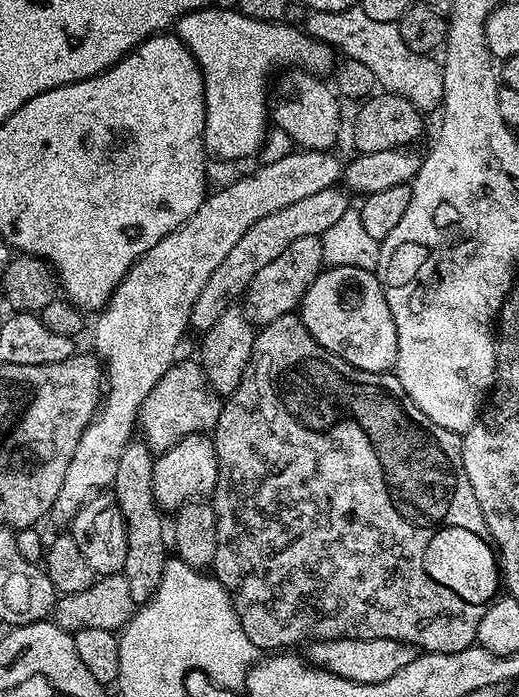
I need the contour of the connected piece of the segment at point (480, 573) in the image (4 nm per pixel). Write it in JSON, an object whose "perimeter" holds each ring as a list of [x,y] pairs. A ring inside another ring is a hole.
{"perimeter":[[[293,314],[274,318],[274,322],[263,325],[257,331],[252,361],[248,363],[248,368],[244,372],[238,390],[234,390],[232,395],[223,401],[220,417],[214,429],[214,439],[216,441],[218,478],[216,479],[216,488],[210,497],[210,503],[216,512],[216,521],[218,522],[218,550],[214,550],[212,568],[216,579],[224,585],[224,589],[228,591],[233,604],[236,605],[236,617],[240,619],[241,630],[246,634],[246,638],[250,638],[250,642],[256,649],[288,650],[291,649],[288,648],[291,644],[302,643],[301,645],[303,645],[305,642],[313,640],[365,640],[366,638],[401,640],[424,652],[457,652],[476,644],[478,622],[482,622],[482,614],[486,614],[488,605],[497,599],[496,587],[498,589],[501,587],[502,569],[498,563],[498,553],[491,541],[492,535],[486,526],[486,518],[482,518],[482,506],[478,506],[478,498],[474,498],[474,486],[470,486],[470,478],[466,478],[466,470],[462,462],[464,441],[461,433],[446,430],[446,426],[438,426],[438,422],[426,418],[426,414],[422,414],[422,410],[418,410],[418,406],[414,406],[414,402],[406,394],[406,390],[402,390],[402,382],[391,371],[358,370],[354,366],[350,366],[350,362],[338,358],[338,354],[330,354],[330,350],[318,346],[318,342],[308,333],[299,315]]]}

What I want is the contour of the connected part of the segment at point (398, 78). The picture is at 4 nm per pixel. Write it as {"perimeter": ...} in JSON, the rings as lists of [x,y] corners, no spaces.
{"perimeter":[[[357,4],[342,11],[311,11],[305,17],[304,30],[335,51],[341,51],[340,54],[347,59],[365,63],[385,93],[406,98],[421,112],[441,107],[444,98],[441,63],[431,55],[418,55],[410,50],[402,39],[398,22],[375,21],[367,17],[366,12]]]}

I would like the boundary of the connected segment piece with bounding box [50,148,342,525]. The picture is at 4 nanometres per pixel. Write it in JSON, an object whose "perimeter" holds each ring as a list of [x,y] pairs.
{"perimeter":[[[310,148],[307,150],[294,150],[286,158],[278,158],[278,162],[270,162],[269,164],[260,164],[257,172],[253,176],[244,176],[237,184],[228,184],[221,192],[216,192],[207,197],[204,205],[198,209],[188,219],[181,228],[174,230],[166,238],[162,238],[162,242],[158,242],[158,246],[154,246],[144,256],[136,261],[130,271],[124,275],[122,282],[114,290],[114,294],[108,299],[108,304],[99,313],[100,316],[96,320],[96,349],[95,355],[102,361],[103,367],[106,369],[106,391],[102,396],[100,411],[96,413],[95,418],[88,423],[86,430],[82,434],[82,438],[78,438],[78,446],[74,450],[74,458],[70,458],[70,466],[66,466],[66,479],[62,481],[62,490],[58,490],[58,498],[54,498],[54,506],[50,513],[50,520],[56,524],[67,525],[78,514],[78,510],[82,510],[82,506],[86,506],[86,502],[93,500],[95,496],[101,495],[105,490],[111,489],[114,482],[114,474],[118,474],[118,462],[122,459],[122,450],[126,450],[128,441],[133,439],[134,433],[138,428],[138,417],[140,415],[140,407],[146,398],[146,394],[150,394],[150,390],[154,390],[154,386],[158,386],[158,382],[166,374],[166,370],[170,370],[172,365],[178,359],[176,347],[180,344],[184,332],[189,331],[188,323],[190,322],[190,310],[194,310],[194,302],[198,302],[198,294],[202,294],[202,286],[206,286],[210,274],[214,274],[214,270],[218,270],[218,266],[226,258],[226,254],[230,254],[231,248],[236,245],[238,238],[242,238],[242,234],[246,234],[246,230],[250,230],[250,226],[254,226],[254,222],[258,222],[258,218],[266,218],[266,214],[274,214],[274,210],[282,210],[282,206],[290,206],[290,202],[299,202],[302,198],[309,197],[310,194],[318,194],[318,190],[326,190],[333,187],[341,179],[342,176],[342,160],[336,157],[337,153],[332,150],[321,150],[318,148]]]}

